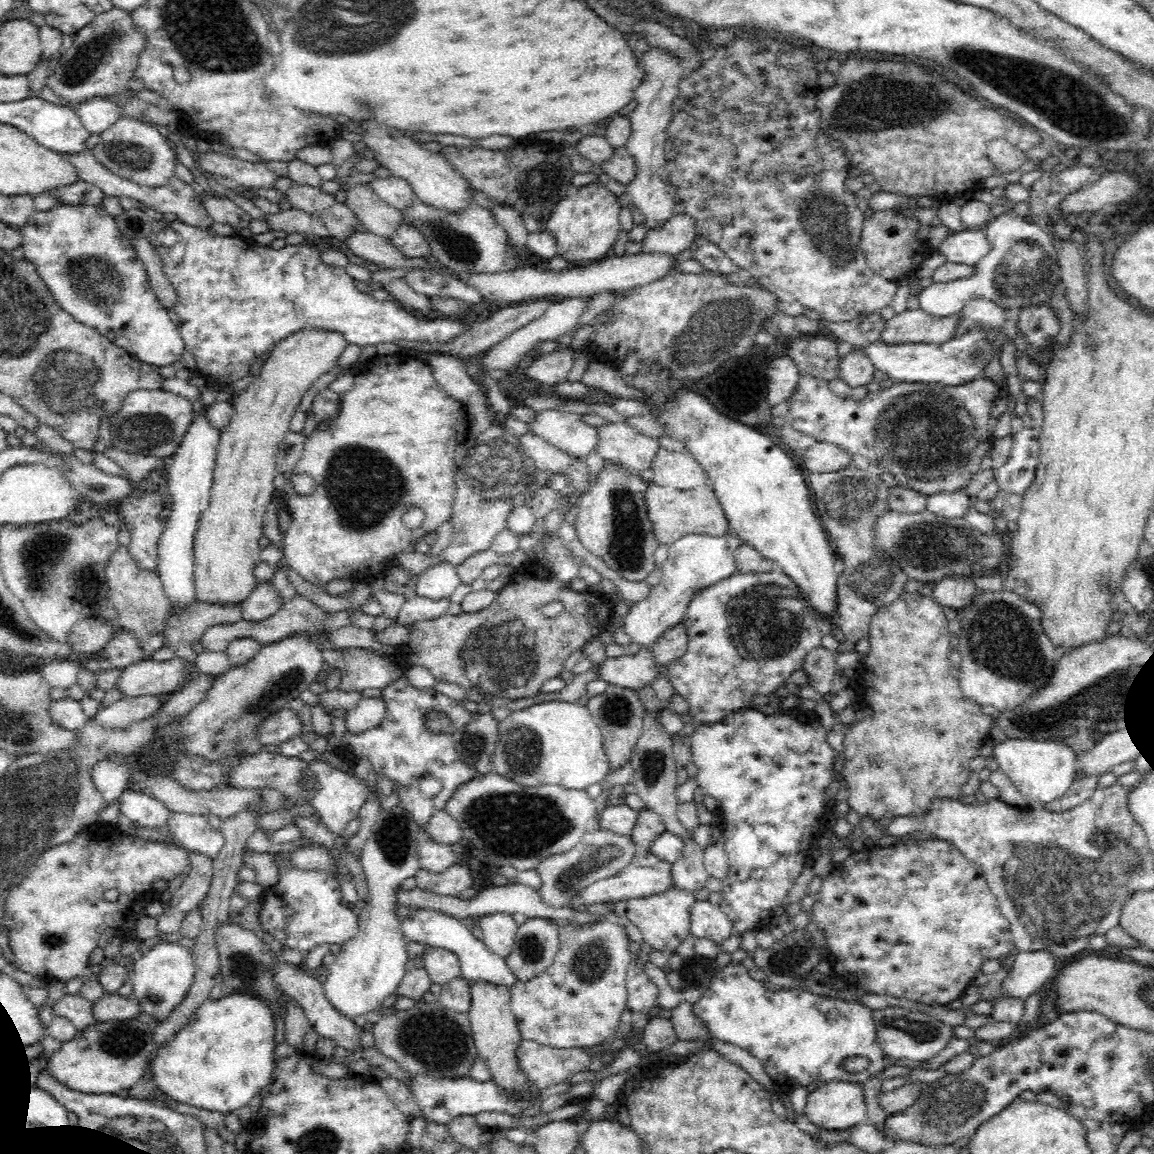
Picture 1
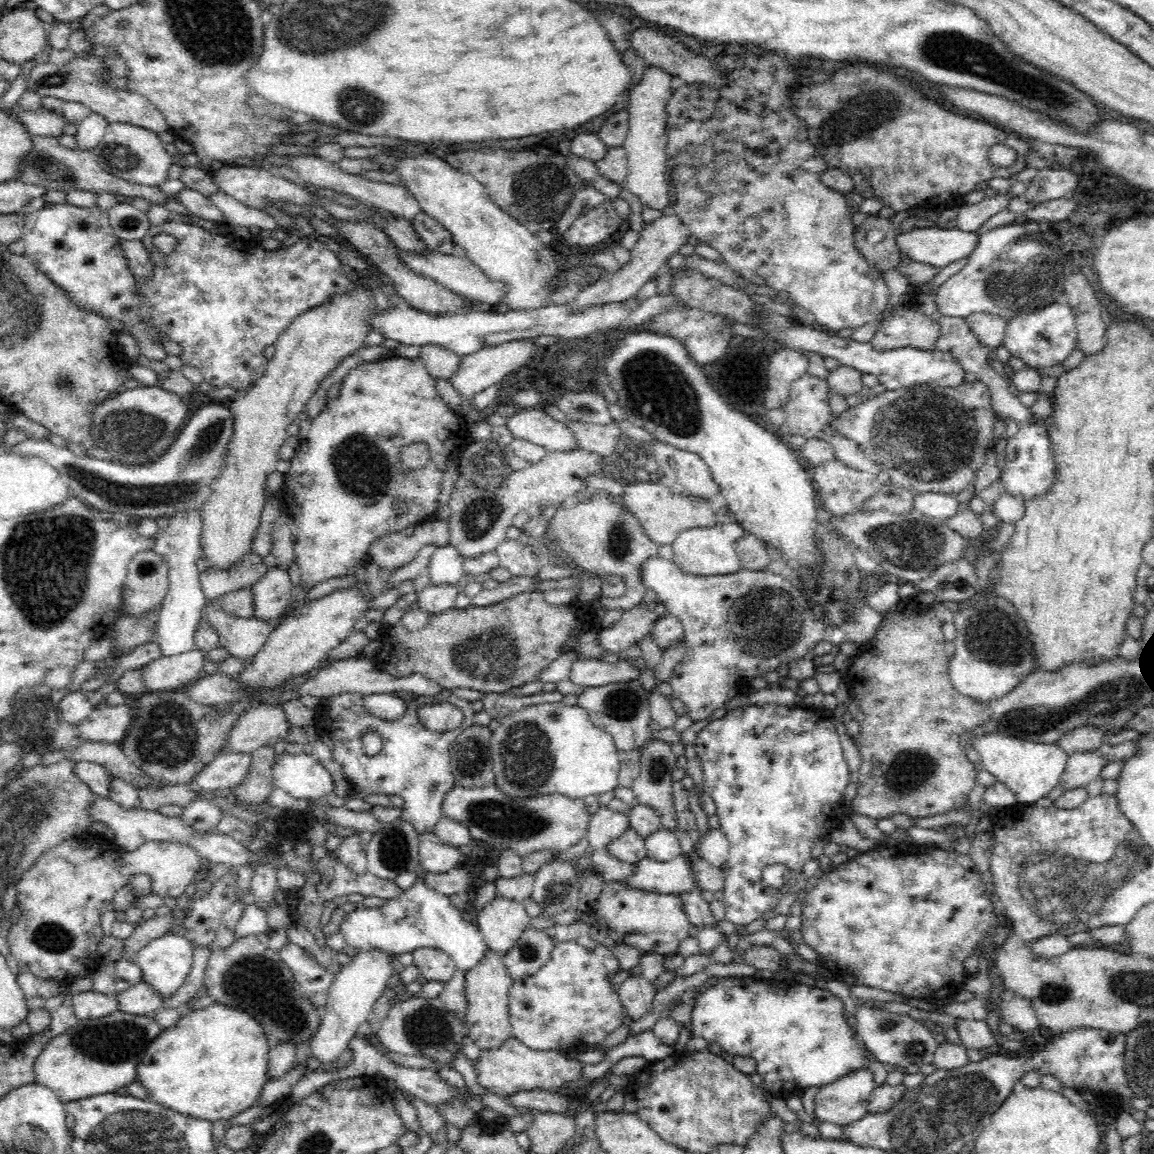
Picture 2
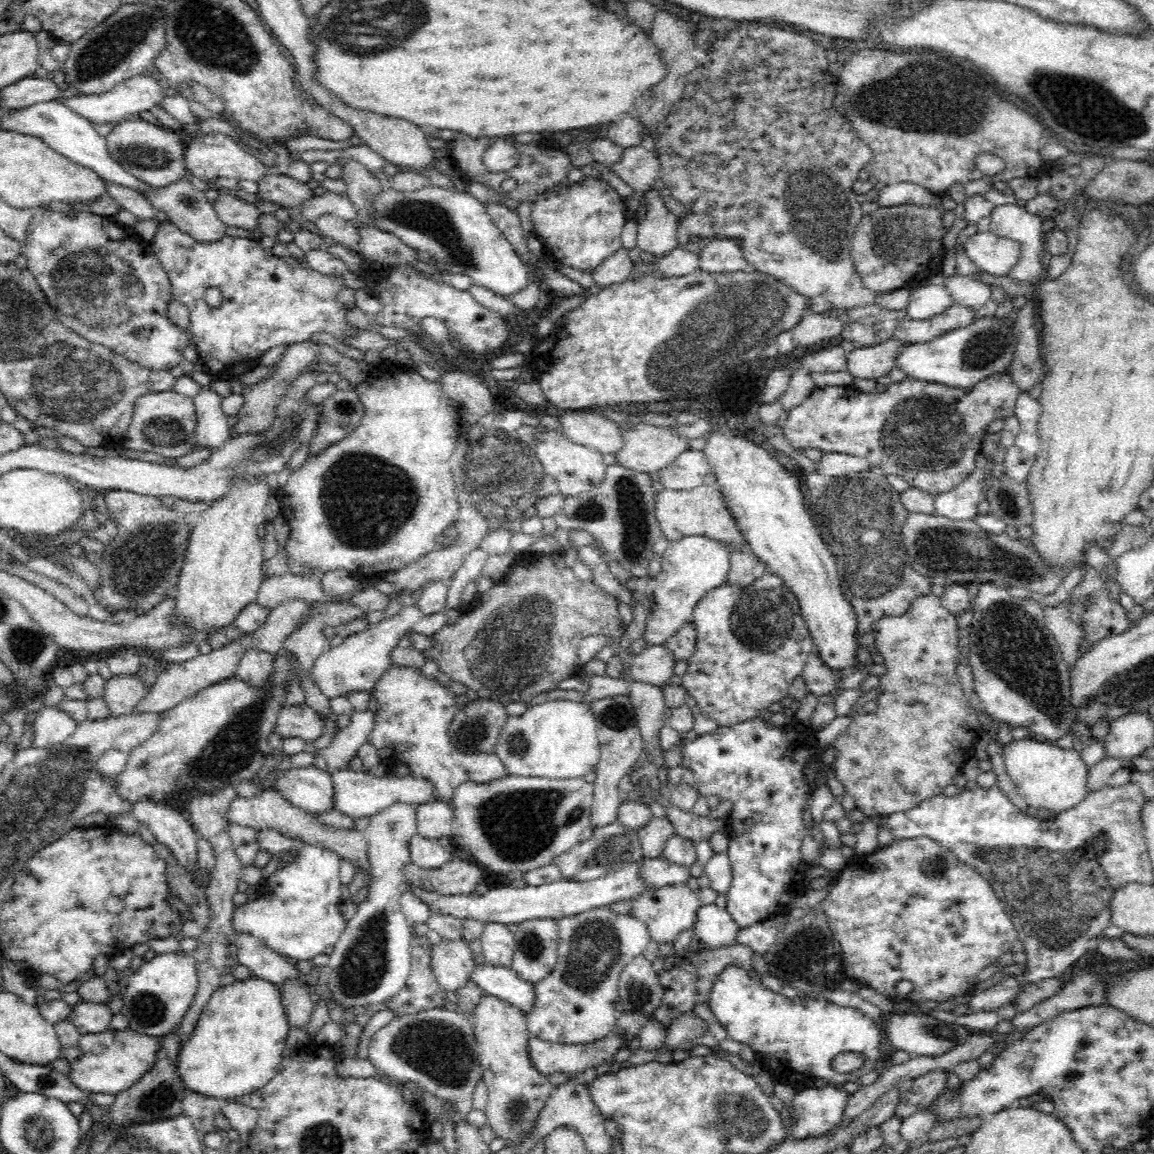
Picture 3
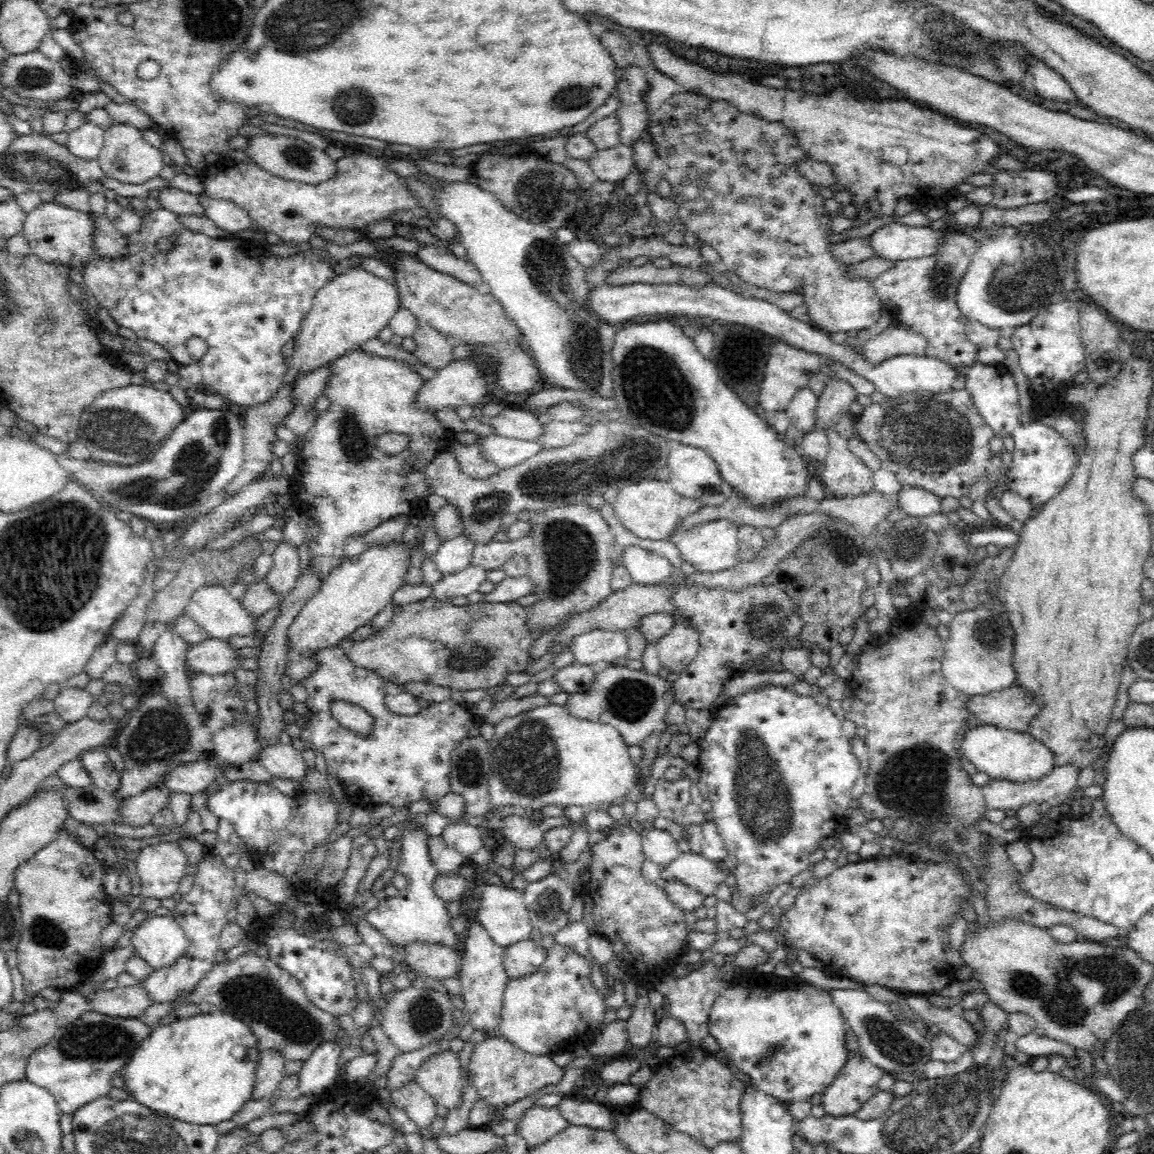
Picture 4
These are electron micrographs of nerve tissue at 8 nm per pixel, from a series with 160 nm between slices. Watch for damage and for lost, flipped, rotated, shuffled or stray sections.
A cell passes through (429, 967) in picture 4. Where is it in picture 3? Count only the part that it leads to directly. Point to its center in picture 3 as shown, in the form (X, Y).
(452, 963)

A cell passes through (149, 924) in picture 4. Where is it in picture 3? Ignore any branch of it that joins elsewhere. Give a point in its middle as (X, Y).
(157, 996)

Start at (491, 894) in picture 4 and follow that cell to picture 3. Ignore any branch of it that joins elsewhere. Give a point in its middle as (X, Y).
(498, 943)

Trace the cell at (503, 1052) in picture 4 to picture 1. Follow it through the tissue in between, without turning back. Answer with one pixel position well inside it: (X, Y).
(543, 1066)

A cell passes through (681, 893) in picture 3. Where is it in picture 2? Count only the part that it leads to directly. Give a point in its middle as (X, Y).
(654, 923)

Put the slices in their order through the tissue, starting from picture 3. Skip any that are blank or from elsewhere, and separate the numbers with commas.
3, 1, 2, 4

